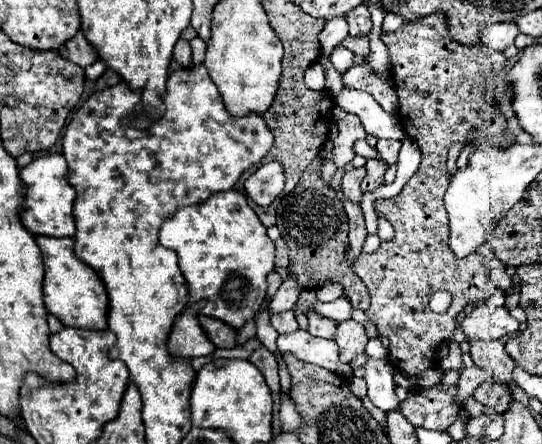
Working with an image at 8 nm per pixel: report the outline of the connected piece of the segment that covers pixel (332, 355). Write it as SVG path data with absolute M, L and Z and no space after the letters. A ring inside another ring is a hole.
M294 331L292 335L280 335L278 337L278 351L292 353L300 361L314 363L318 367L324 367L332 373L338 373L342 377L350 377L352 369L346 363L340 363L338 359L338 345L334 341L316 339L308 331Z

